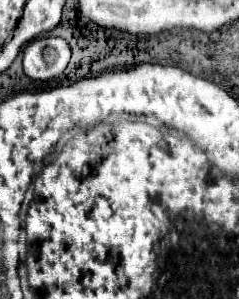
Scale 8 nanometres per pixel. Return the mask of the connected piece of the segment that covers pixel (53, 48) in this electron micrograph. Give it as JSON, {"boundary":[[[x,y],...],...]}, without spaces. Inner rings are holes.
{"boundary":[[[43,37],[31,41],[23,51],[23,69],[31,79],[53,79],[63,73],[71,57],[71,49],[61,37]]]}

